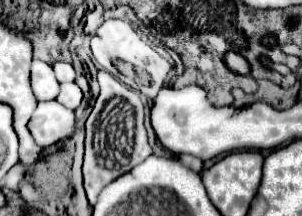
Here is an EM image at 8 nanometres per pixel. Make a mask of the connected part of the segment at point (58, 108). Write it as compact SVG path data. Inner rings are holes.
M45 101L37 105L27 127L39 147L49 147L69 137L69 133L73 131L73 121L75 115L71 109L63 107L57 101Z

